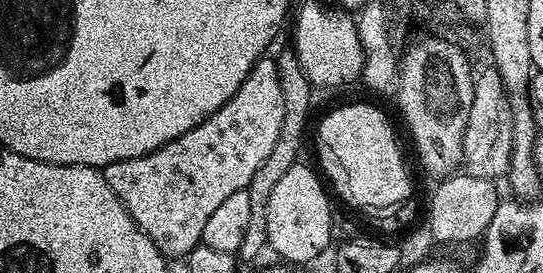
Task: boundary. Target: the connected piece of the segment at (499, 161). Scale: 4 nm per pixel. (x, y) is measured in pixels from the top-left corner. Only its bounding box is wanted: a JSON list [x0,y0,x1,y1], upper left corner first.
[462,65,514,180]

